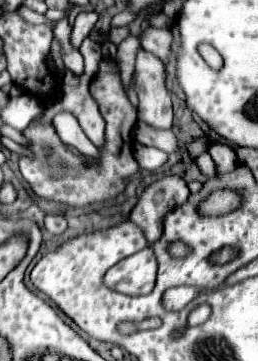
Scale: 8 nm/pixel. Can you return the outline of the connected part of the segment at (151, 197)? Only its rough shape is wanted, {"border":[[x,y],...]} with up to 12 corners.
{"border":[[167,174],[143,190],[131,220],[161,238],[163,216],[189,188]]}

